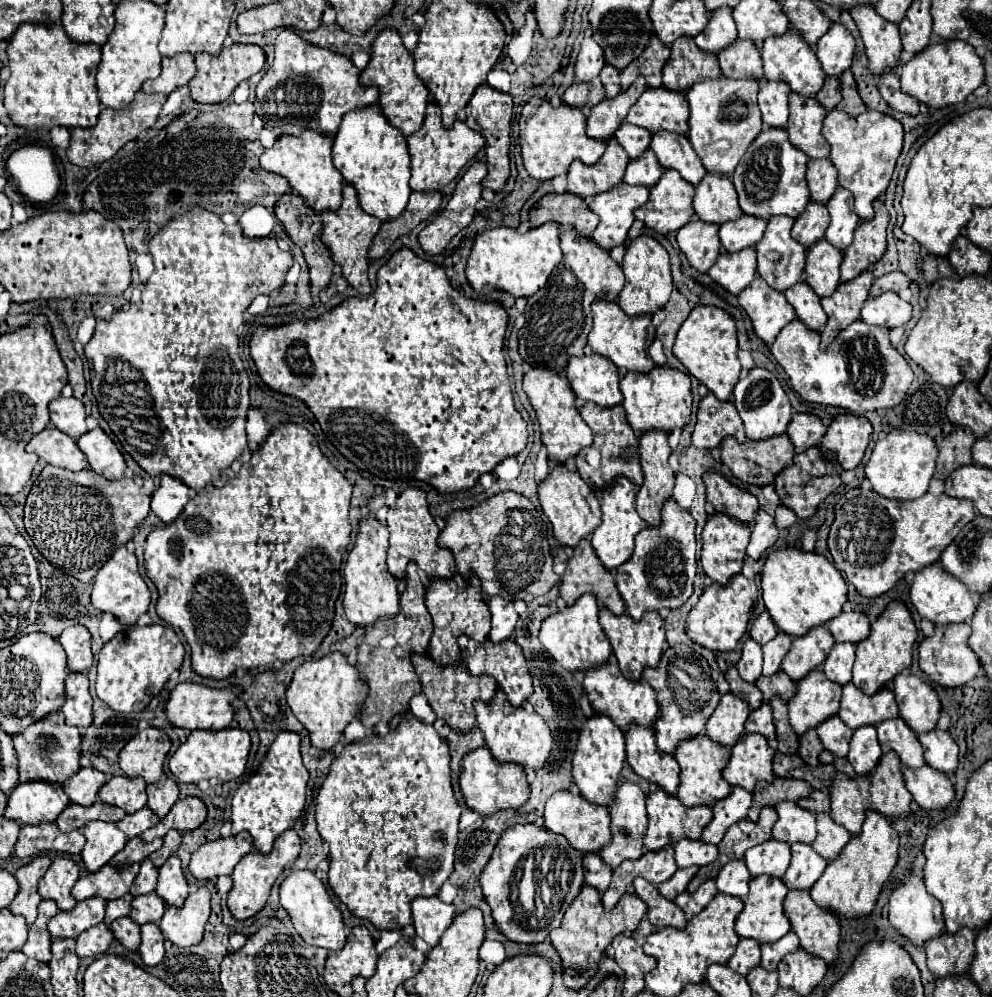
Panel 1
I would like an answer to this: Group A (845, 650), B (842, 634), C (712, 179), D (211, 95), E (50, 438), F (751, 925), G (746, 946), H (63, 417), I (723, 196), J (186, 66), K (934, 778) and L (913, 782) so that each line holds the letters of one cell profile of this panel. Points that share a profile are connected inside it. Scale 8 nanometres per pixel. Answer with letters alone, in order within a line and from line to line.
A
B
C I
D
E
F
G
H
J
K L

